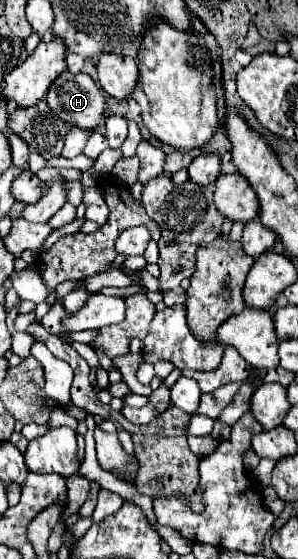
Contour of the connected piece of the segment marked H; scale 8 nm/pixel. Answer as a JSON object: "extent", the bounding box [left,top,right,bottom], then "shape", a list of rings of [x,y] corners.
{"extent":[46,71,106,131],"shape":[[[62,71],[62,75],[52,81],[46,103],[68,125],[88,131],[96,129],[106,109],[104,95],[94,79],[86,73],[72,75],[70,71]]]}

